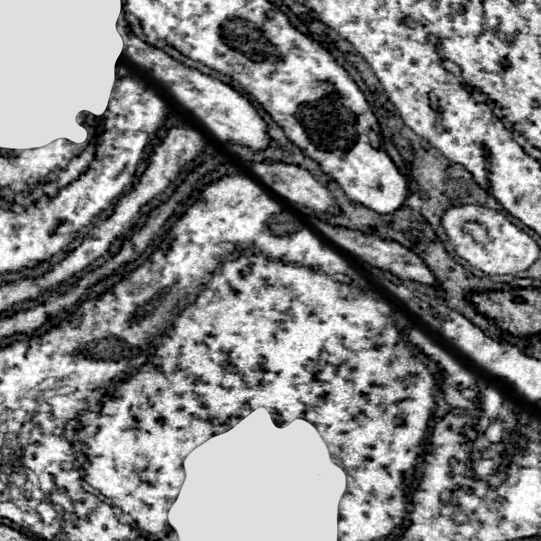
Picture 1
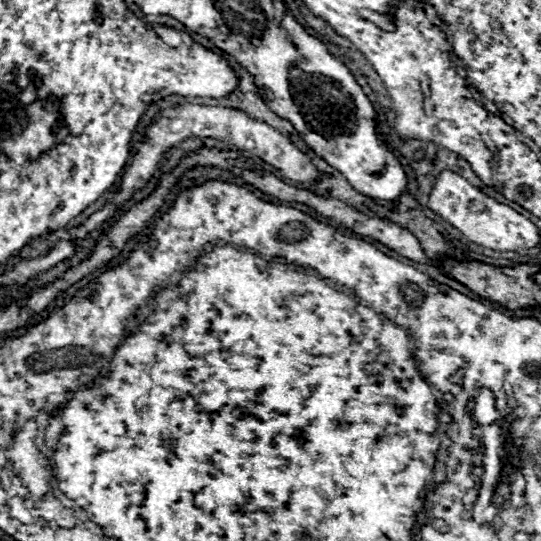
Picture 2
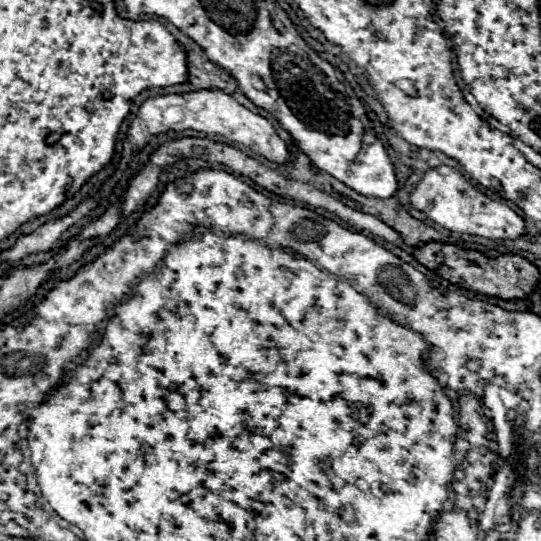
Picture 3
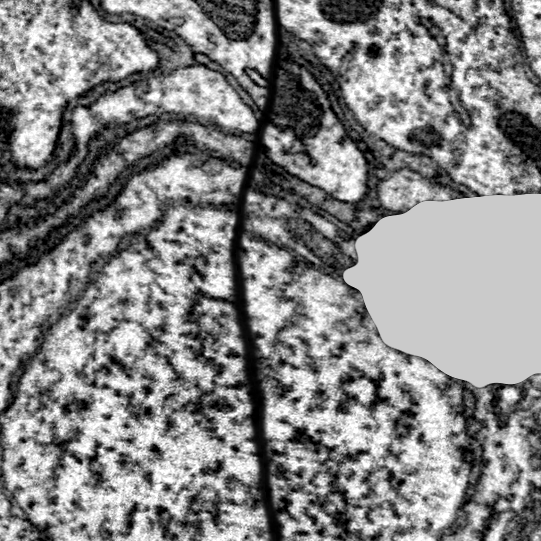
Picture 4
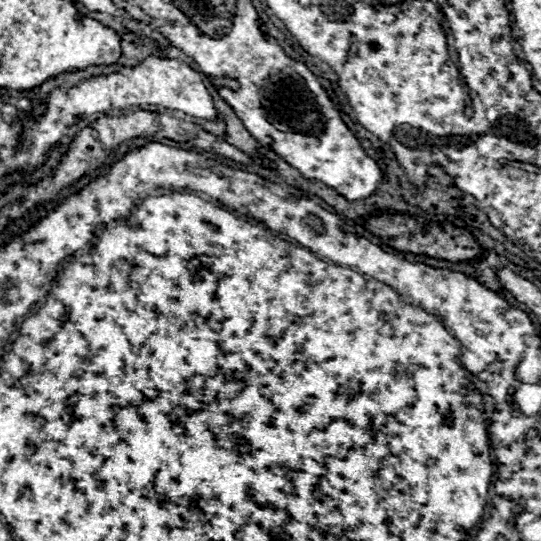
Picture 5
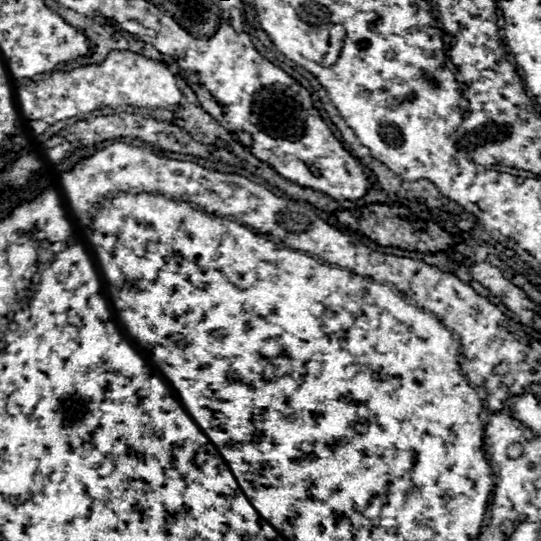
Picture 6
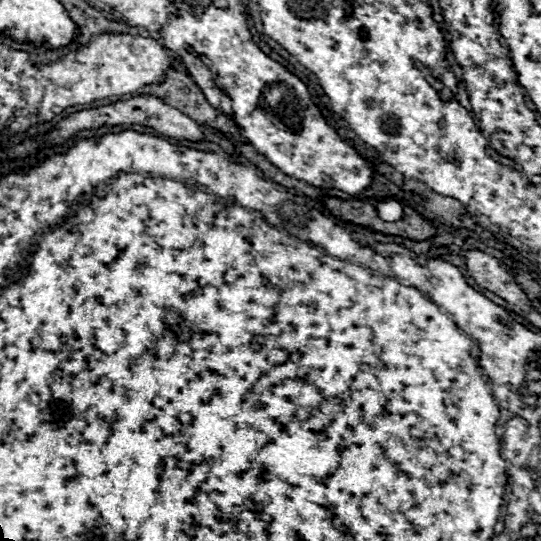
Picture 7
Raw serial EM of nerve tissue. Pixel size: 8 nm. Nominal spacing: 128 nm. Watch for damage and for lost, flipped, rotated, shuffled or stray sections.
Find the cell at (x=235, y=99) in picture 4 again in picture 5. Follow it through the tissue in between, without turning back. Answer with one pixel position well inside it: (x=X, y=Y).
(x=173, y=84)

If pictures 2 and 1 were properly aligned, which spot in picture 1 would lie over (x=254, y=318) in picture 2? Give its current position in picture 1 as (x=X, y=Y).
(x=262, y=308)

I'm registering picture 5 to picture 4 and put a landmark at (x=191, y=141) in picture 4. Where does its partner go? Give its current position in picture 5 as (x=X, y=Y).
(x=180, y=141)

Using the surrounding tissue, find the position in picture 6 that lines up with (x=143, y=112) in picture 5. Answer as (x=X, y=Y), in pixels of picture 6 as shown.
(x=130, y=120)

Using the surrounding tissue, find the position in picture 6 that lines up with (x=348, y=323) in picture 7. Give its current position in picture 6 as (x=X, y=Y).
(x=344, y=325)

